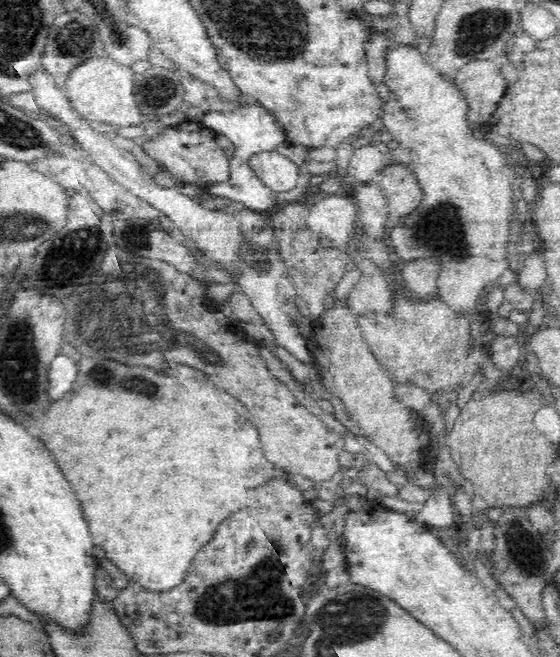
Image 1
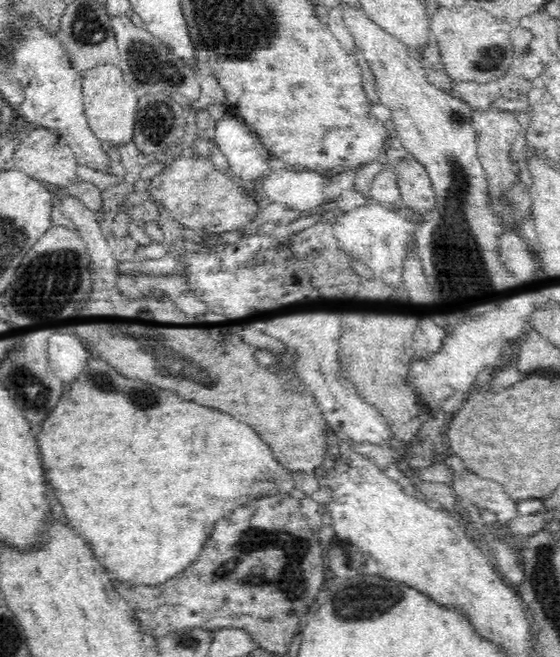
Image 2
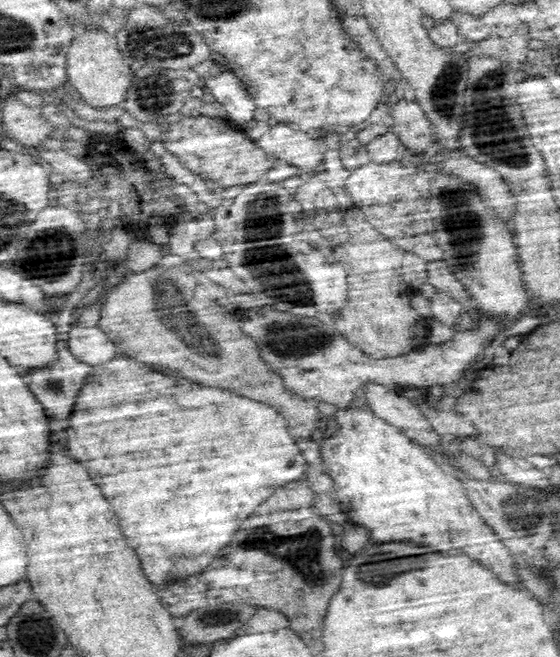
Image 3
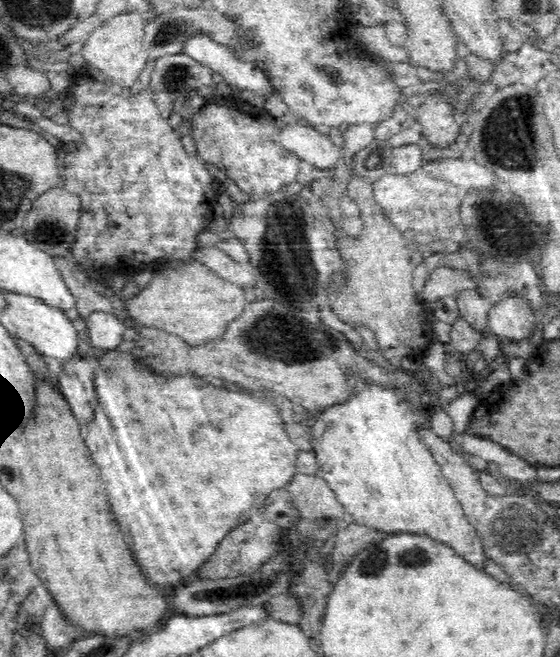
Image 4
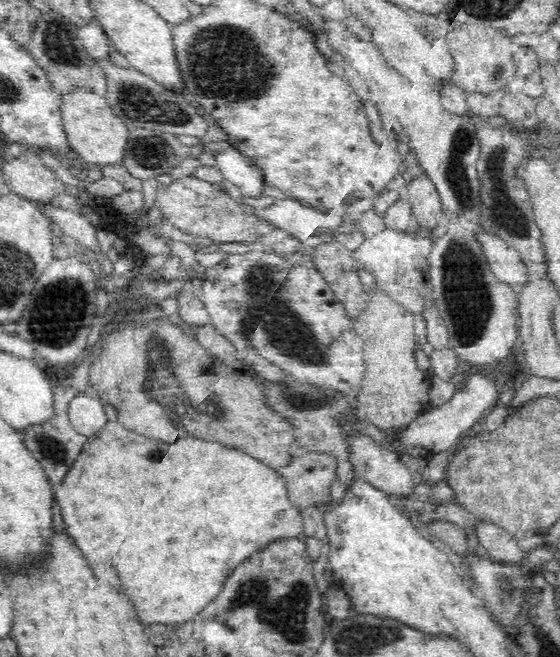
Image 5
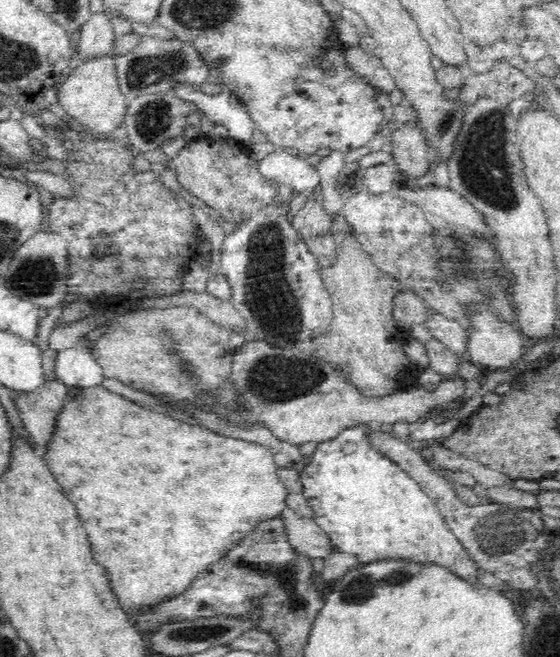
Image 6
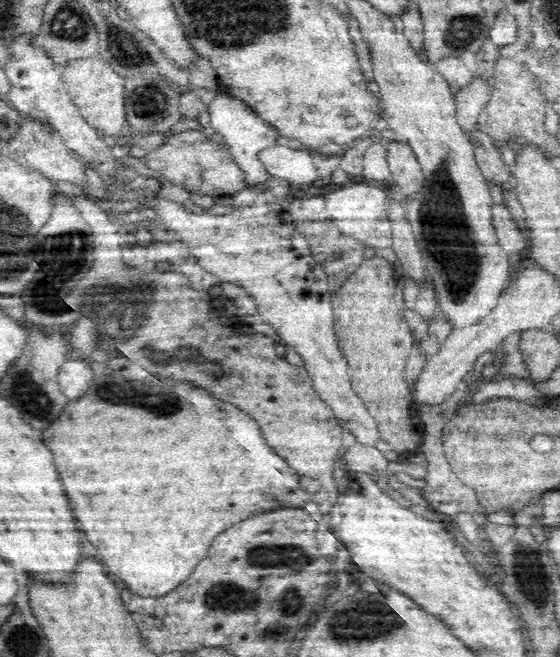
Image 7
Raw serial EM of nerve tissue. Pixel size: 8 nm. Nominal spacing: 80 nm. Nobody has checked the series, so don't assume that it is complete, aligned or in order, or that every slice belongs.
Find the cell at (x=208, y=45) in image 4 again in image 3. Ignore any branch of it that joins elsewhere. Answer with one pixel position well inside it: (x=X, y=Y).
(x=241, y=107)

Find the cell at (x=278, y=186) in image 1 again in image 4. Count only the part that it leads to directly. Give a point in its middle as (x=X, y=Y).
(x=323, y=153)

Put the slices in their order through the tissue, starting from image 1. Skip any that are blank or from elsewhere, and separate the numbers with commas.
1, 7, 2, 5, 3, 6, 4

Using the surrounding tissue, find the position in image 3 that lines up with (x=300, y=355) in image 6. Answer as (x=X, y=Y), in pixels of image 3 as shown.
(x=308, y=317)

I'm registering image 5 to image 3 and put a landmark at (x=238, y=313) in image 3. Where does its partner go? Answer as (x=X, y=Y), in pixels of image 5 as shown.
(x=237, y=366)

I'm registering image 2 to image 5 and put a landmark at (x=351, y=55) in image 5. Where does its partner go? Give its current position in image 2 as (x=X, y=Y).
(x=341, y=11)

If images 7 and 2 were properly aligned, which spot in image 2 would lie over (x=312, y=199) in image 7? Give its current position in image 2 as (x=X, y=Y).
(x=315, y=227)

